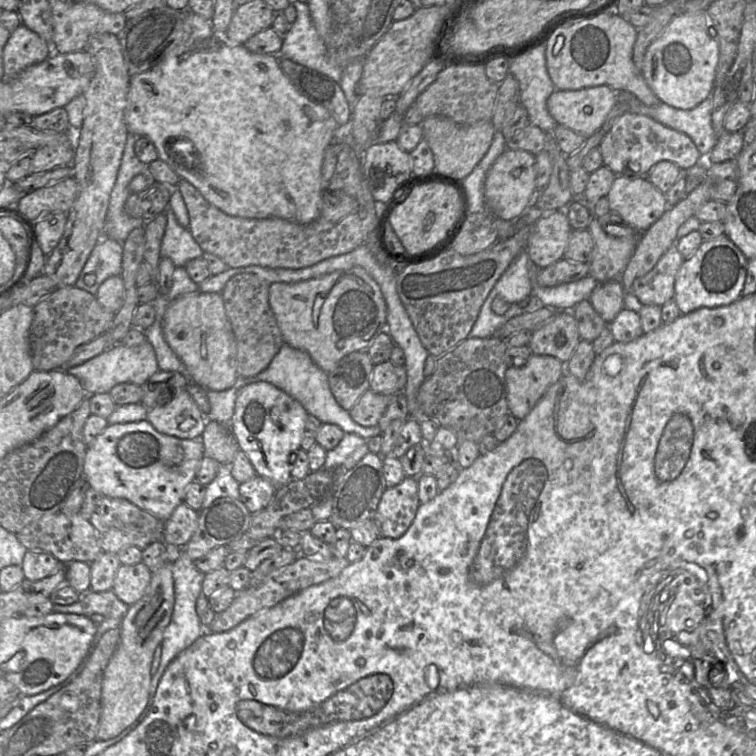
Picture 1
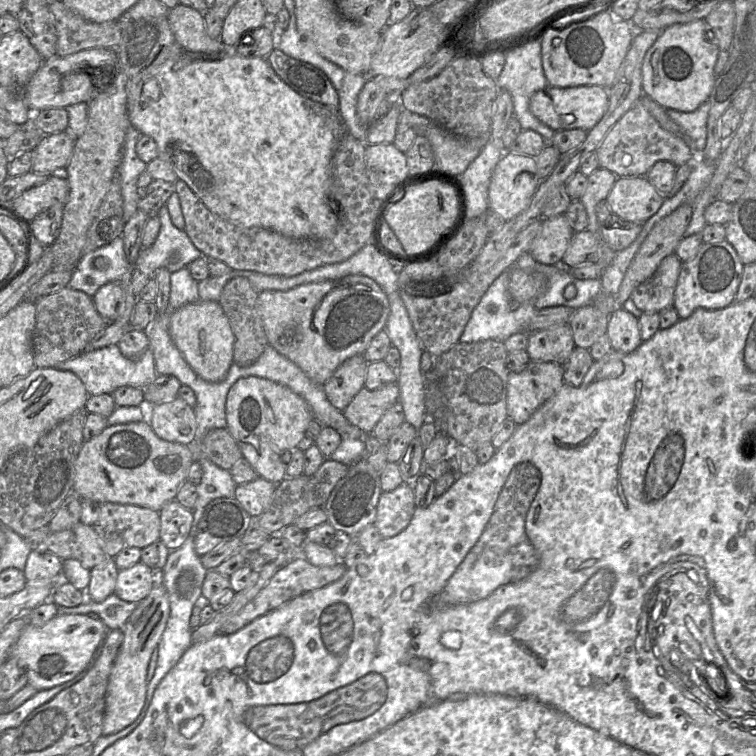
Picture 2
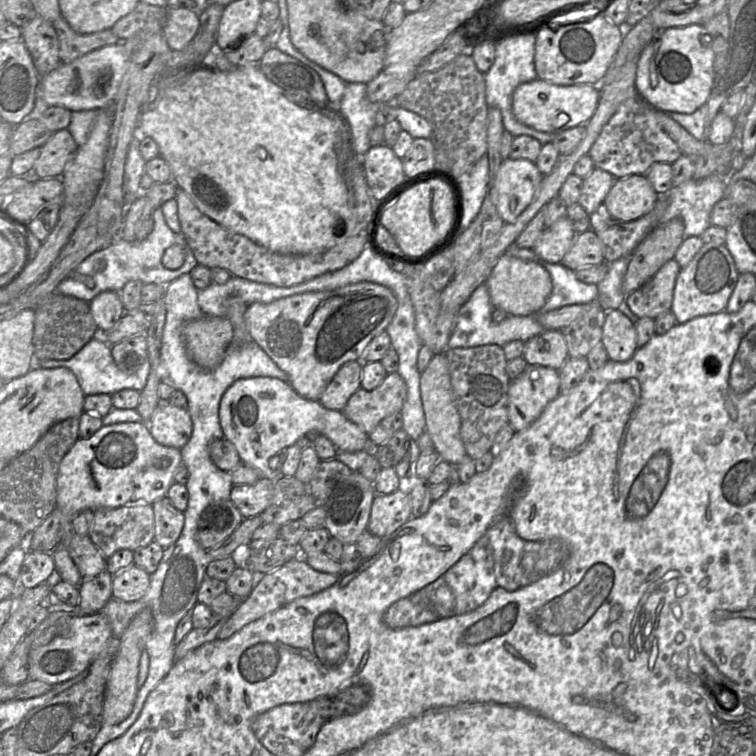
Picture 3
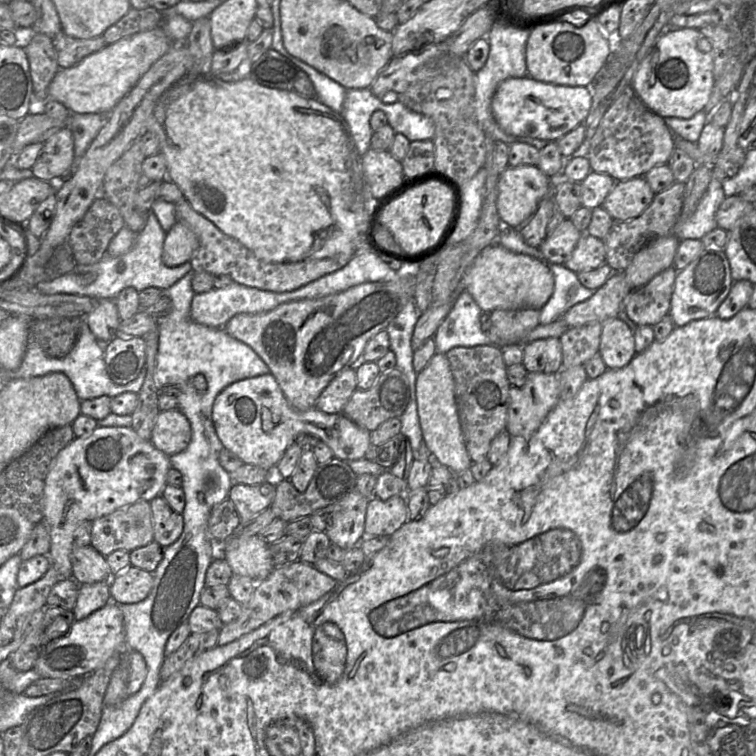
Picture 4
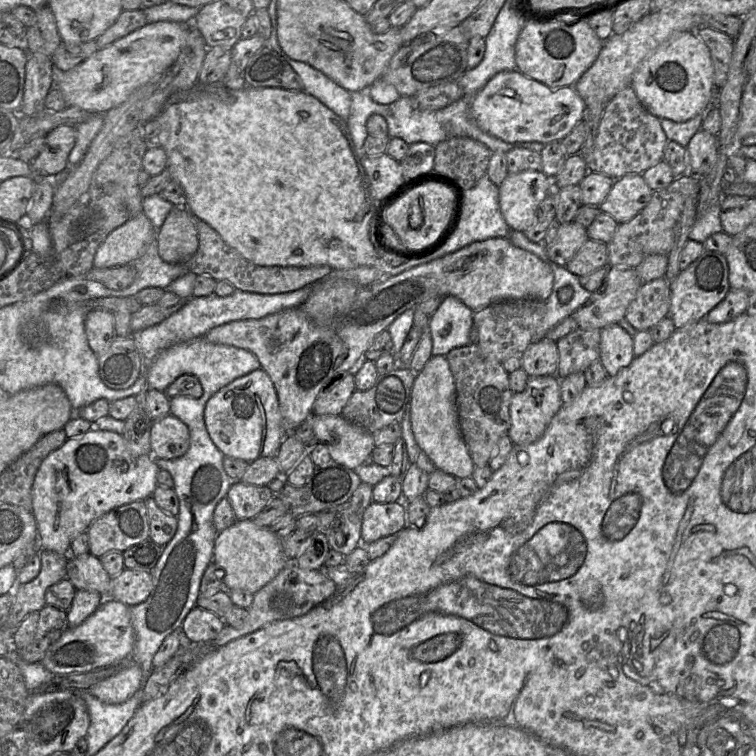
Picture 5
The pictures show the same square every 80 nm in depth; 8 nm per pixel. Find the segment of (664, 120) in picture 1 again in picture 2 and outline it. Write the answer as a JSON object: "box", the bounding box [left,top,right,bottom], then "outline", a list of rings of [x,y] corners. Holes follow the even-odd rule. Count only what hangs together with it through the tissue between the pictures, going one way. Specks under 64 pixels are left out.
{"box":[666,101,709,154],"outline":[[[708,101],[702,103],[693,112],[666,109],[670,119],[683,130],[682,138],[697,154],[700,154],[706,146],[709,109]]]}

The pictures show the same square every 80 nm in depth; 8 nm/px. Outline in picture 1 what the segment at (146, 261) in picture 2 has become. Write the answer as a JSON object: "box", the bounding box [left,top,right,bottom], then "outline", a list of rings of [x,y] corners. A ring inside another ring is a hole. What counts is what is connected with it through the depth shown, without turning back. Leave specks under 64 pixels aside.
{"box":[160,206,204,267],"outline":[[[169,206],[165,214],[167,225],[160,248],[161,258],[170,258],[176,267],[181,267],[192,259],[202,257],[204,251],[193,238],[189,228],[178,223]]]}

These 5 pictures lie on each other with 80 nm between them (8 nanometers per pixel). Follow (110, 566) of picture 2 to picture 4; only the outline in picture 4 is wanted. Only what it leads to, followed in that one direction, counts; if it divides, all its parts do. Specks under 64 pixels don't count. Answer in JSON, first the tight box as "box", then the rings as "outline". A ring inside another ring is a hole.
{"box":[73,580,111,620],"outline":[[[110,580],[79,585],[79,593],[73,608],[75,620],[82,620],[111,601]]]}

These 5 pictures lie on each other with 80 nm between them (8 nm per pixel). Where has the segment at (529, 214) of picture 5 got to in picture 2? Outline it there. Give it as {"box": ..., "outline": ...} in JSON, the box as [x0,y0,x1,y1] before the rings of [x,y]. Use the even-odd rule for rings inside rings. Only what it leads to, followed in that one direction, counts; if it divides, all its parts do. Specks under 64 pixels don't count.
{"box":[488,151,541,221],"outline":[[[505,151],[496,164],[488,187],[488,208],[502,221],[508,221],[522,213],[529,206],[541,180],[535,157]]]}

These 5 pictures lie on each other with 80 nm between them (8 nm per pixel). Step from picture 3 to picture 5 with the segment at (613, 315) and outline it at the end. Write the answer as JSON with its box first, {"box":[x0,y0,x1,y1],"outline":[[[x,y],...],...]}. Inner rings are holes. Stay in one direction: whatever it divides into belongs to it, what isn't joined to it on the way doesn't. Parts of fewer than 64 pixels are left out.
{"box":[600,323,635,376],"outline":[[[618,323],[601,330],[600,361],[608,376],[616,375],[635,358],[633,337]]]}

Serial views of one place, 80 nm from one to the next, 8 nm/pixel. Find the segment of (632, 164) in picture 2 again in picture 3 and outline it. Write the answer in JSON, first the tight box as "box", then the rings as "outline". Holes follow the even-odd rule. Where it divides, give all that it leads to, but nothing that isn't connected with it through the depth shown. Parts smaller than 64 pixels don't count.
{"box":[589,94,682,179],"outline":[[[636,94],[625,100],[603,127],[589,150],[595,168],[612,174],[616,179],[630,175],[646,175],[657,162],[672,164],[682,152],[670,136],[660,127],[652,108],[646,100]]]}

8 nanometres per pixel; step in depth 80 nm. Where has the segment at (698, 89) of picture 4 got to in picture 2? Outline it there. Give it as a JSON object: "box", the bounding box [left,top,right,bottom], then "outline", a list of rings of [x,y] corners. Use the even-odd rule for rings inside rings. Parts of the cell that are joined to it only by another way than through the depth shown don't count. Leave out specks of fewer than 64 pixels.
{"box":[642,19,718,112],"outline":[[[704,19],[663,29],[642,63],[642,91],[665,109],[693,112],[708,100],[715,80],[718,46],[705,37],[710,28]]]}

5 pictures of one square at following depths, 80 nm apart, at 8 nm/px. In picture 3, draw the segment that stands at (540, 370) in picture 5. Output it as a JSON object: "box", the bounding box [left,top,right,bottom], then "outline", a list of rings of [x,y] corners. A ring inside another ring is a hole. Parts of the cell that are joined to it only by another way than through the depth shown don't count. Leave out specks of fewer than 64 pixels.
{"box":[522,330,569,369],"outline":[[[544,330],[524,343],[522,357],[530,365],[560,369],[569,358],[561,330]]]}

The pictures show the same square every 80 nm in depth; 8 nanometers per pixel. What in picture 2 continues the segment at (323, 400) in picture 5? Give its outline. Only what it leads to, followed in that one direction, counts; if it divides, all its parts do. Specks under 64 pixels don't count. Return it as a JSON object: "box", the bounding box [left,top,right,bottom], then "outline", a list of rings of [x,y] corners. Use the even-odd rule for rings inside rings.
{"box":[324,354,368,412],"outline":[[[363,354],[350,357],[324,383],[329,402],[339,411],[343,412],[364,387],[368,364]]]}

